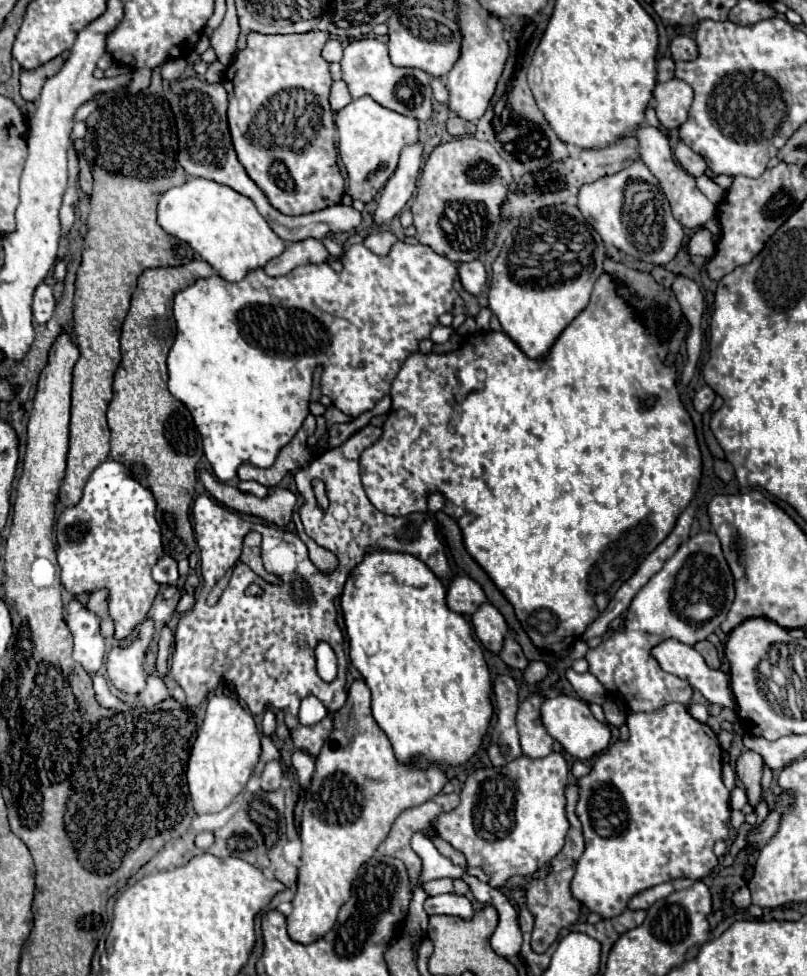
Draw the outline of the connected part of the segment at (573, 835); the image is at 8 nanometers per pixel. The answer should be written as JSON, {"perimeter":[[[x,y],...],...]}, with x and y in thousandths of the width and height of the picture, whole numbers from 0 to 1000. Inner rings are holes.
{"perimeter":[[[708,803],[703,805],[700,809],[700,816],[703,816],[703,826],[700,826],[700,832],[703,832],[703,838],[708,842],[708,850],[703,852],[703,859],[700,859],[700,867],[693,871],[693,875],[680,883],[680,895],[675,900],[660,900],[660,898],[636,898],[628,902],[628,912],[641,912],[641,910],[648,910],[651,912],[651,924],[653,924],[653,930],[656,934],[663,939],[663,953],[660,953],[660,961],[658,961],[658,971],[663,975],[675,975],[690,961],[693,953],[695,951],[703,951],[708,949],[715,941],[717,941],[717,934],[720,934],[720,926],[708,918],[708,912],[705,912],[705,904],[713,895],[713,885],[715,881],[720,879],[722,871],[725,871],[725,861],[722,861],[722,850],[720,850],[720,842],[713,834],[713,826],[715,826],[715,820],[717,820],[717,805],[715,803]]]}

